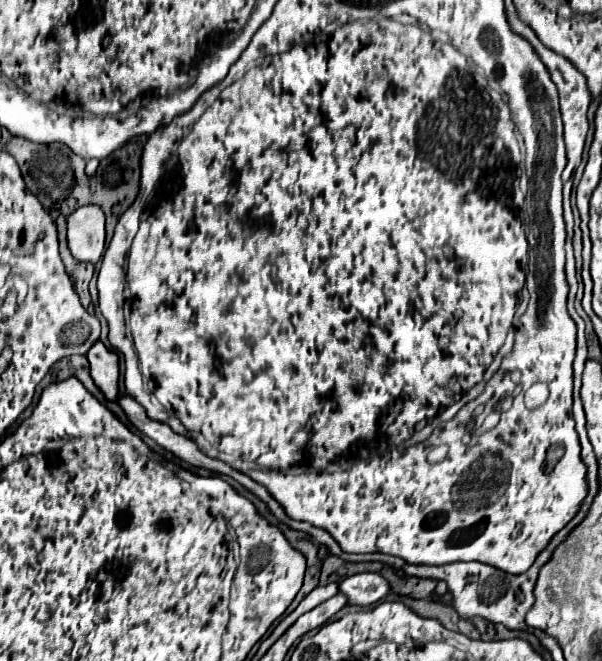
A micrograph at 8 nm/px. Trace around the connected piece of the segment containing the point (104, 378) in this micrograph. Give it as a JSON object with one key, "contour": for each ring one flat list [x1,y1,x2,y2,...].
{"contour":[[97,340,87,352,87,360,91,364,91,378,105,394,107,400,117,400,119,394,119,358,113,350,105,348,101,340]]}

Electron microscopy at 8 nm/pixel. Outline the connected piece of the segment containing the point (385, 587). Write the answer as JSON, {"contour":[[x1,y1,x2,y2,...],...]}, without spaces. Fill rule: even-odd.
{"contour":[[361,572,343,578,339,582,339,592,347,596,349,606,371,606,389,592,389,584,379,574]]}

